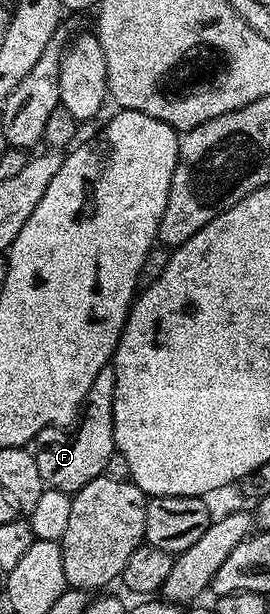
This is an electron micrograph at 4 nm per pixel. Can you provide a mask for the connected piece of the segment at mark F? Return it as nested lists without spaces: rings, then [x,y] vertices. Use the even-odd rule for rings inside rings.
[[[108,365],[97,373],[97,381],[83,398],[83,406],[77,416],[77,422],[70,429],[46,427],[33,444],[33,454],[37,469],[44,484],[55,491],[74,493],[89,485],[89,481],[98,479],[109,465],[109,457],[115,450],[113,437],[113,389],[115,388],[115,369]]]

